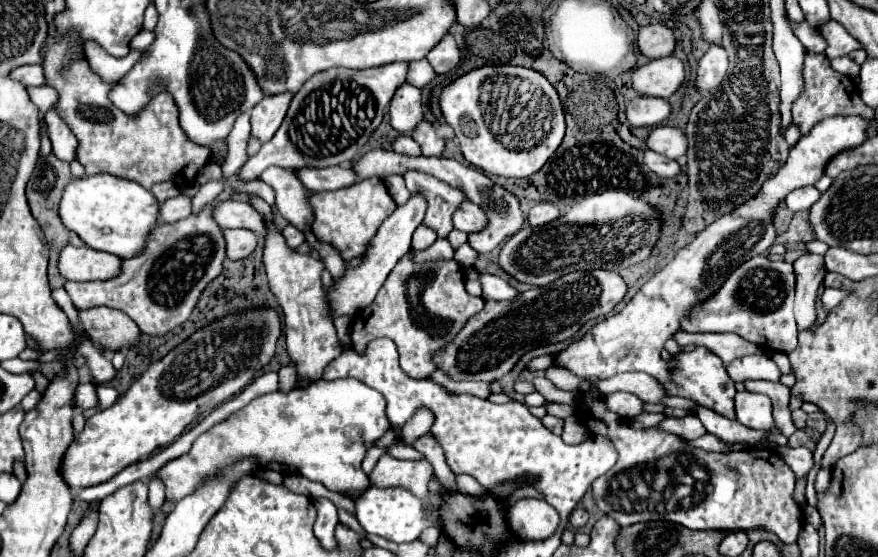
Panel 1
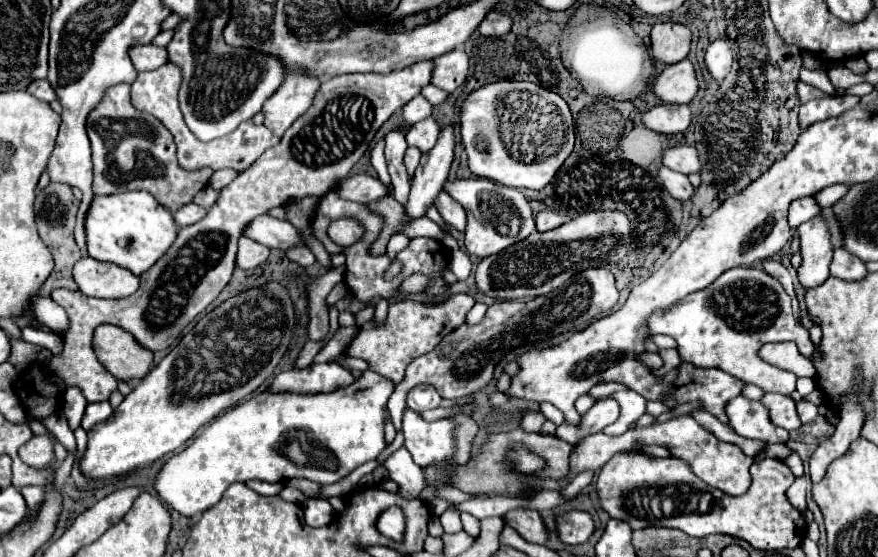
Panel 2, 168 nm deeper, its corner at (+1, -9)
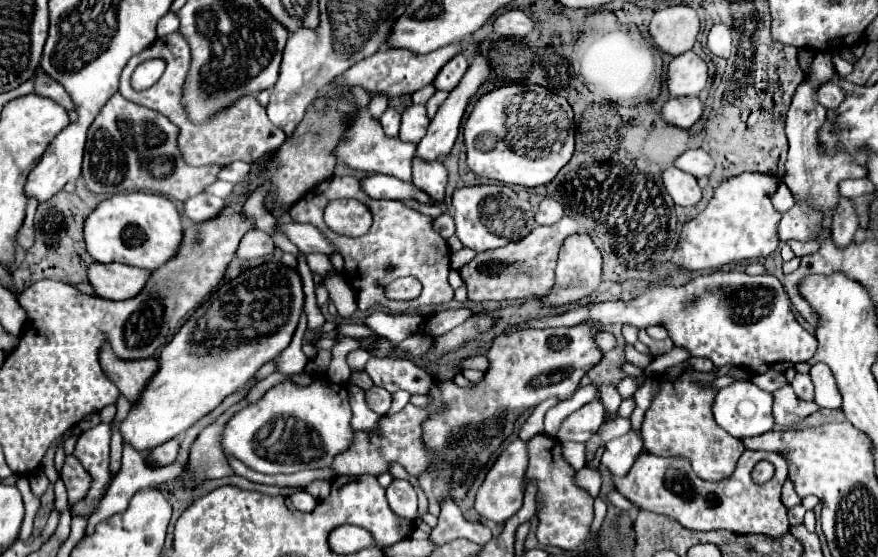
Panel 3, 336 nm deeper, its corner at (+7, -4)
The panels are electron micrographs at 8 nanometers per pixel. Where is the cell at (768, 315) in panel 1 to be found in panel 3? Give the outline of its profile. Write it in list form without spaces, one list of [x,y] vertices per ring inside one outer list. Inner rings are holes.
[[[739,270],[699,276],[693,282],[679,288],[653,288],[631,302],[595,302],[587,306],[573,306],[567,312],[555,316],[529,318],[521,324],[509,326],[505,334],[513,334],[527,328],[555,328],[555,326],[577,326],[577,324],[633,324],[647,328],[663,324],[669,330],[669,338],[675,346],[683,346],[691,356],[709,358],[715,368],[725,364],[737,364],[753,374],[777,368],[785,372],[797,362],[813,358],[817,340],[811,336],[791,312],[791,302],[783,290],[783,284],[771,276],[749,276]]]

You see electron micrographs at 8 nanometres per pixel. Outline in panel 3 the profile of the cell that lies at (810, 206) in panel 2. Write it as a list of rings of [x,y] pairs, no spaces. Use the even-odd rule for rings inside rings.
[[[781,182],[781,184],[777,186],[771,202],[773,202],[773,206],[775,206],[779,212],[785,212],[785,210],[789,210],[789,206],[793,206],[793,194],[791,194],[791,190]]]

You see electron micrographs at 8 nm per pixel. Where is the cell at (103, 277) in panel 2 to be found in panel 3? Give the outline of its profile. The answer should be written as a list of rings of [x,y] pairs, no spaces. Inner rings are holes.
[[[99,262],[91,264],[87,274],[97,296],[107,300],[135,298],[151,278],[149,270],[117,264],[99,264]]]

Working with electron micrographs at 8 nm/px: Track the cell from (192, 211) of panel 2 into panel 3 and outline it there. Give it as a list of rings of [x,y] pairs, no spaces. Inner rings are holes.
[[[197,194],[193,198],[189,198],[183,206],[183,218],[191,224],[197,224],[197,222],[205,222],[205,220],[211,220],[215,216],[219,216],[219,212],[225,208],[225,200],[223,198],[217,198],[217,196],[211,196],[211,194]]]

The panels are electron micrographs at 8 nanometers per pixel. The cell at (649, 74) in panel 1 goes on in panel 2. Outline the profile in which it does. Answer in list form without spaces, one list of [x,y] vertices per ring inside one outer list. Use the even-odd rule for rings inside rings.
[[[689,59],[667,65],[651,83],[653,93],[663,103],[689,103],[697,95],[697,75]]]

